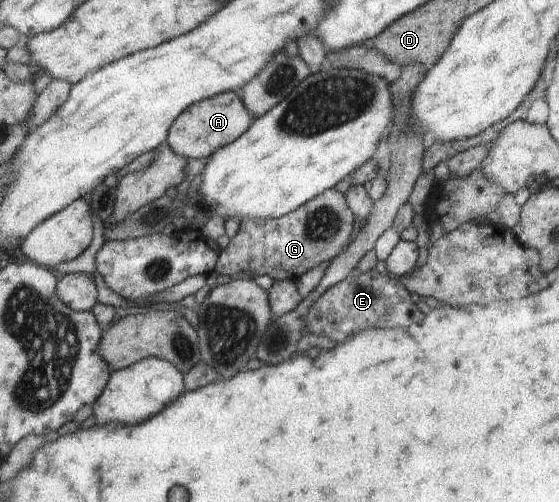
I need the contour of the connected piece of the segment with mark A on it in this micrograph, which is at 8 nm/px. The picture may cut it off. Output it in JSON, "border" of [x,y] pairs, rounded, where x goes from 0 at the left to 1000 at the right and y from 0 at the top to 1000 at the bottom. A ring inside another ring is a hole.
{"border":[[[408,181],[336,213],[302,255],[302,277],[297,283],[313,305],[333,317],[372,315],[392,295],[428,277],[428,271],[449,253],[453,241],[454,235],[429,187]]]}

